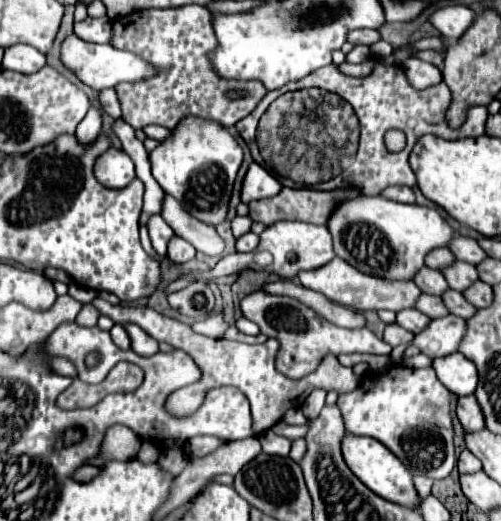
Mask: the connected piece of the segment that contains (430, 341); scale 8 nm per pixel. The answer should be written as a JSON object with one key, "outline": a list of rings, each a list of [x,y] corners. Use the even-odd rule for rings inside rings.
{"outline":[[[448,315],[432,319],[432,325],[428,325],[424,333],[416,335],[412,343],[430,357],[444,357],[450,353],[458,353],[464,335],[466,335],[466,321],[456,315]]]}

